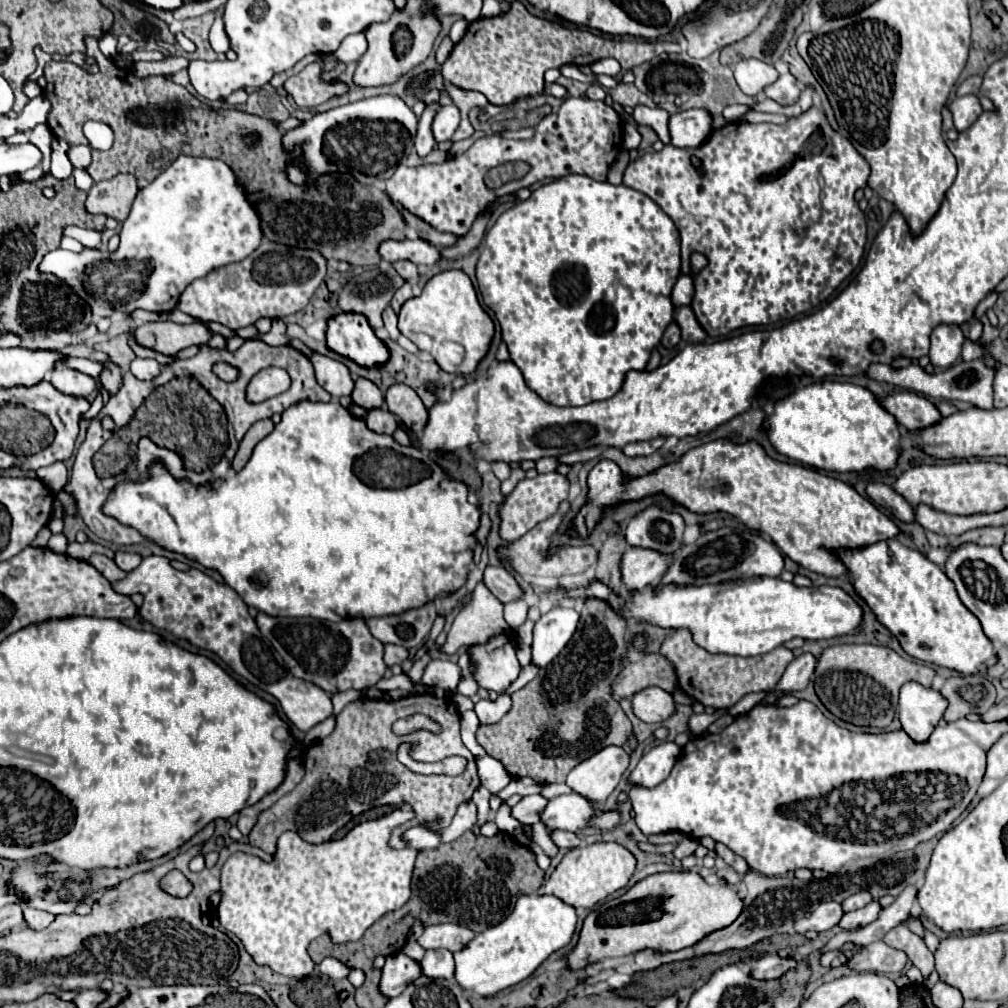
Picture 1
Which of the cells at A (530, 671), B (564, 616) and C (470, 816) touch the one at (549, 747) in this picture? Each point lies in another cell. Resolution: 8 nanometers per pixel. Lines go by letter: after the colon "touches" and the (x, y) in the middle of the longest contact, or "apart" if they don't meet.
A: touches (528, 681)
B: touches (565, 644)
C: apart

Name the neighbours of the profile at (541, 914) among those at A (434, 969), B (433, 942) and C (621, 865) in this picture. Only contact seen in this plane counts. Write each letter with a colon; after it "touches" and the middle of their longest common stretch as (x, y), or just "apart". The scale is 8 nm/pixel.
A: touches (455, 966)
B: touches (465, 944)
C: touches (563, 901)

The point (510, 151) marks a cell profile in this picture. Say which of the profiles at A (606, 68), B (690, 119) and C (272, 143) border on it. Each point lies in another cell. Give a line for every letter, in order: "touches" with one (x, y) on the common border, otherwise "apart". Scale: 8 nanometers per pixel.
A: apart
B: apart
C: touches (390, 197)

